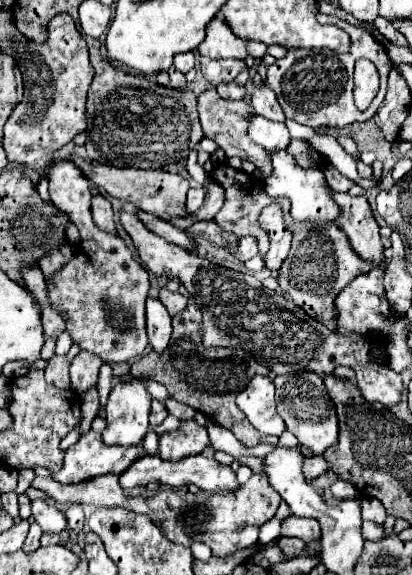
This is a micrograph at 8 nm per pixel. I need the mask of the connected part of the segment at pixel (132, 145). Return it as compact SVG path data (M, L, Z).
M88 39L88 51L90 51L90 63L96 71L94 81L92 81L94 85L88 91L88 105L86 105L88 159L96 159L96 161L100 161L104 165L112 165L112 167L136 167L136 169L162 169L170 163L178 163L178 161L186 159L188 153L204 137L200 121L198 121L196 95L192 91L176 91L170 87L162 87L140 75L126 75L114 67L110 67L108 61L104 61L100 55L98 39Z

